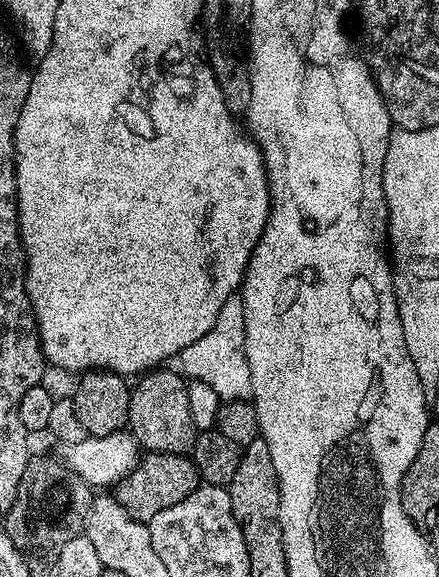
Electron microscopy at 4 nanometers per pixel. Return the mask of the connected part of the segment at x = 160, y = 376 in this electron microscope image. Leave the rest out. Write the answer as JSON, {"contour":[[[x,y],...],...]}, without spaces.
{"contour":[[[168,368],[149,370],[135,379],[127,429],[145,451],[153,454],[188,454],[196,442],[197,428],[190,414],[189,383]]]}

